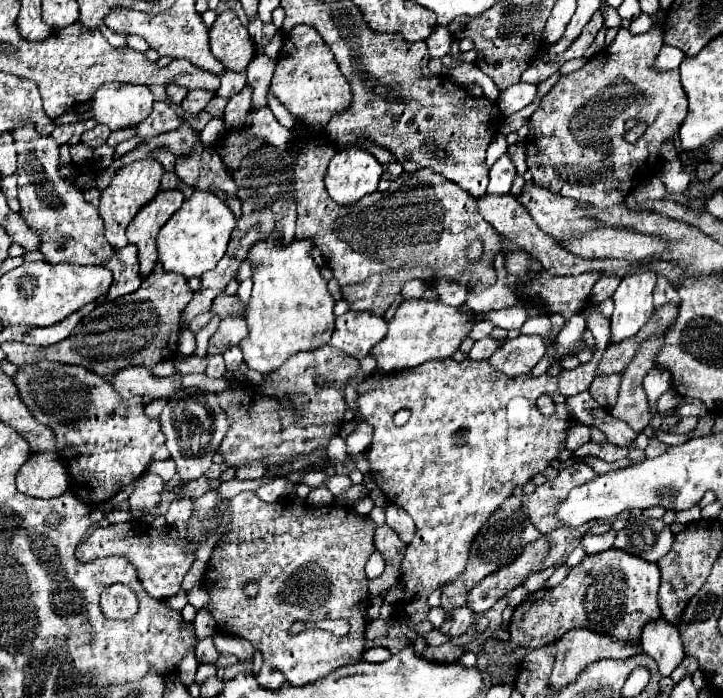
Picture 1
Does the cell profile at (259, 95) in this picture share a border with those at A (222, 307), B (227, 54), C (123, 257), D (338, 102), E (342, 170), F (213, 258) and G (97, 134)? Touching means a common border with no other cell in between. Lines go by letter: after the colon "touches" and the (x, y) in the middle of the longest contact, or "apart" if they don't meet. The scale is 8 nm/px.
A: apart
B: touches (250, 61)
C: apart
D: touches (273, 73)
E: apart
F: apart
G: apart

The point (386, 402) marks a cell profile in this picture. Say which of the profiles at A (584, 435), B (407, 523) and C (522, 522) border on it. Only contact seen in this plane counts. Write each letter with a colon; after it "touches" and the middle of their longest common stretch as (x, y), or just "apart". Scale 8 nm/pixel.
A: touches (566, 434)
B: touches (410, 518)
C: touches (473, 540)

